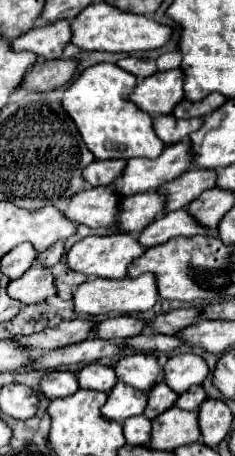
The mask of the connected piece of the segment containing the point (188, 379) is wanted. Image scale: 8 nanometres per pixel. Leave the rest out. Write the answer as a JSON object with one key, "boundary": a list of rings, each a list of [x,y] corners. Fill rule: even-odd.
{"boundary":[[[178,354],[172,356],[164,366],[164,382],[176,392],[182,394],[194,384],[202,384],[208,376],[206,362],[196,354]]]}

